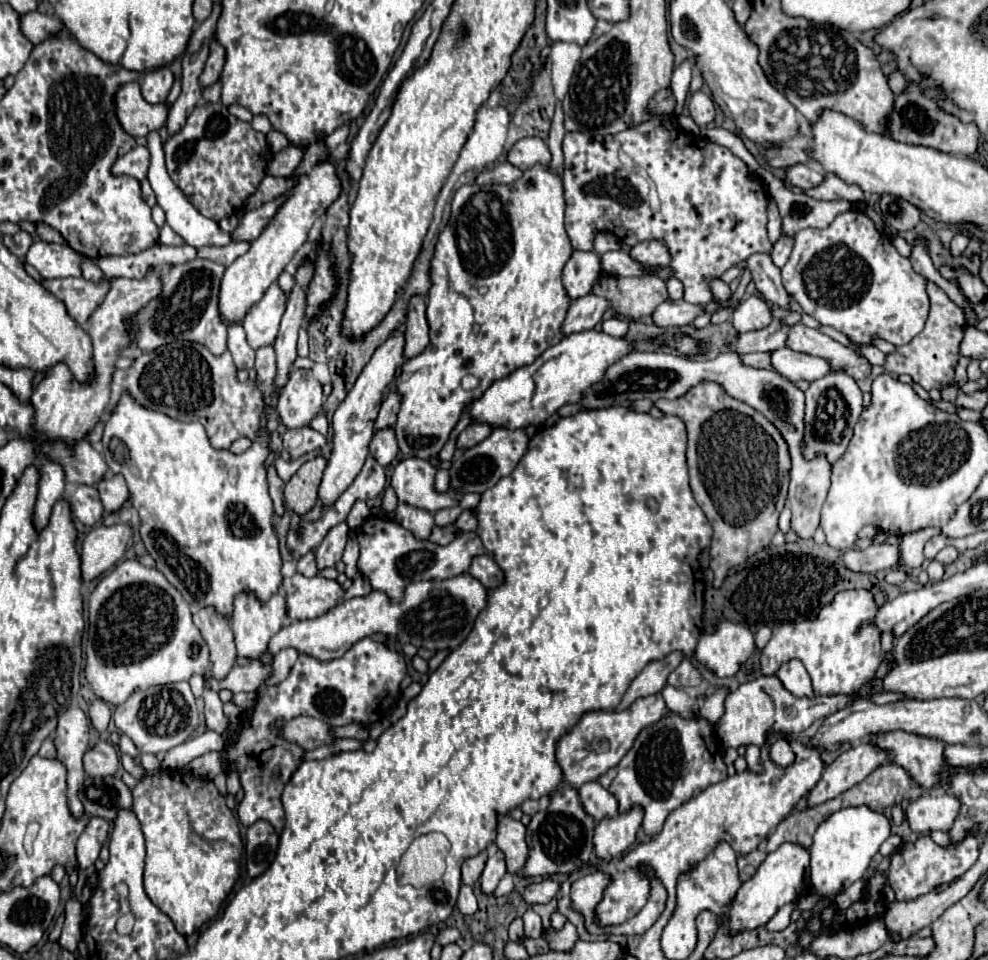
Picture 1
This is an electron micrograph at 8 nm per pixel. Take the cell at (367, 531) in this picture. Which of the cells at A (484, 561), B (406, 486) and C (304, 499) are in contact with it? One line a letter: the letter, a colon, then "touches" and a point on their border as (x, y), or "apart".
A: touches (471, 560)
B: apart
C: apart

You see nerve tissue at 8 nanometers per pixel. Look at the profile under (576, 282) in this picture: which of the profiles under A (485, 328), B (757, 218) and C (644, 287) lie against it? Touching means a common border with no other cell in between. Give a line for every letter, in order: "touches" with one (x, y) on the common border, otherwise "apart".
A: touches (562, 279)
B: touches (583, 251)
C: touches (593, 282)

